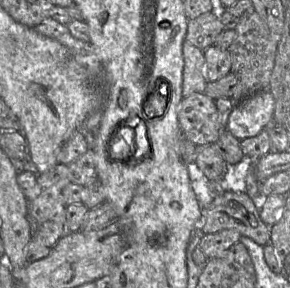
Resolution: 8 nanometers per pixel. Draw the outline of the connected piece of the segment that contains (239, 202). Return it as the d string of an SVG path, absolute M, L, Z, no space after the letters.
M216 190L210 205L204 207L203 218L196 228L201 229L204 234L216 233L222 230L236 230L263 247L270 243L271 238L271 227L261 220L254 200L246 192Z

